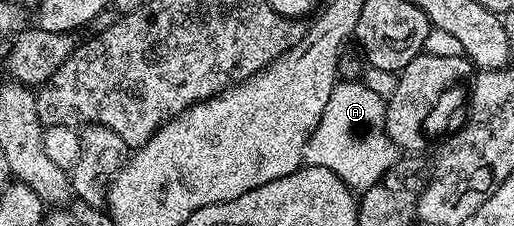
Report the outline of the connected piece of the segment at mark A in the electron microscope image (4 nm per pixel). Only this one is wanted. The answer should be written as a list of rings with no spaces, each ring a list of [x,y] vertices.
[[[339,80],[336,81],[333,88],[333,96],[329,96],[329,104],[325,104],[325,112],[321,112],[321,120],[317,124],[317,128],[309,136],[309,140],[305,144],[305,152],[303,153],[304,163],[308,166],[320,166],[321,168],[329,168],[329,172],[337,172],[337,176],[341,176],[341,180],[346,186],[351,187],[356,192],[362,192],[370,188],[373,184],[377,184],[377,180],[383,178],[383,173],[387,171],[395,161],[397,161],[397,147],[391,143],[385,128],[385,116],[387,115],[387,103],[381,96],[377,96],[377,92],[373,92],[369,88],[365,88],[362,80]]]

